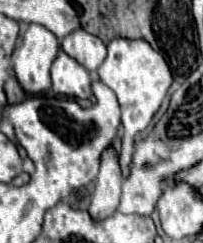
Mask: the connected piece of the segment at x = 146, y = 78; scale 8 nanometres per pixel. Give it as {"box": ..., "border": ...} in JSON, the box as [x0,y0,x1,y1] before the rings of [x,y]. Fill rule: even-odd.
{"box":[98,39,174,177],"border":[[[112,39],[108,43],[108,55],[104,63],[98,67],[98,77],[118,95],[118,103],[122,109],[124,137],[120,145],[120,167],[122,175],[128,177],[128,165],[132,161],[132,141],[138,131],[144,131],[152,121],[154,113],[160,109],[166,91],[170,89],[174,77],[170,73],[164,57],[154,51],[146,41],[130,41],[130,39]]]}

